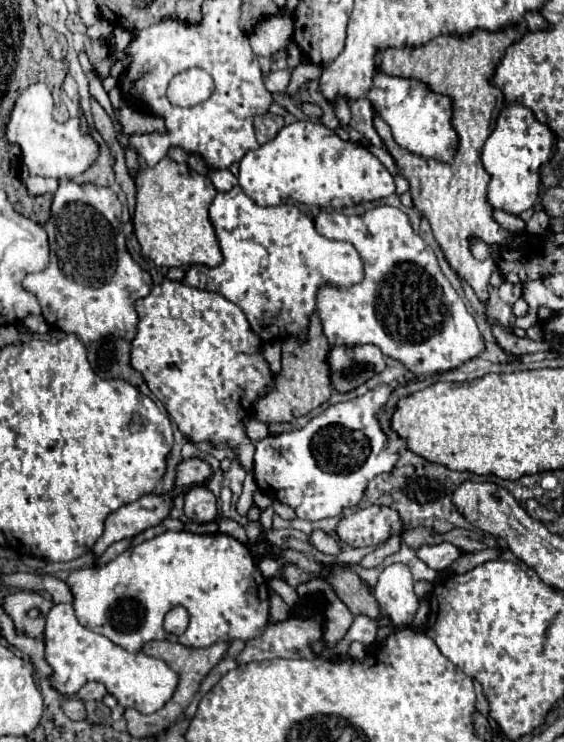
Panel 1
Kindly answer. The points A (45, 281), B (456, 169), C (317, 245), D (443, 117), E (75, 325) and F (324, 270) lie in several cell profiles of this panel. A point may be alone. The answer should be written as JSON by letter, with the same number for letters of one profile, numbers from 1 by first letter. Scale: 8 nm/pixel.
{"A":1,"B":2,"C":3,"D":4,"E":1,"F":3}

